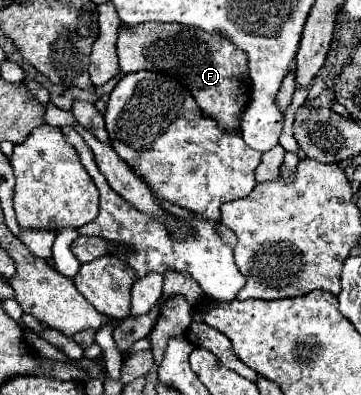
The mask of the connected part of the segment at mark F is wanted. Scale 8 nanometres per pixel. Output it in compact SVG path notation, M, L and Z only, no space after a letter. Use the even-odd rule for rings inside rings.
M146 22L122 28L116 48L122 74L152 70L174 76L190 90L206 118L214 118L218 128L226 134L240 134L242 110L250 102L250 74L246 52L238 50L238 46L234 46L230 40L190 26Z

